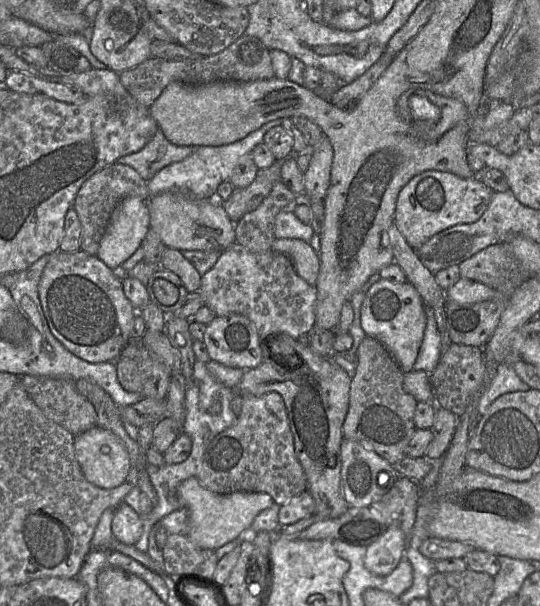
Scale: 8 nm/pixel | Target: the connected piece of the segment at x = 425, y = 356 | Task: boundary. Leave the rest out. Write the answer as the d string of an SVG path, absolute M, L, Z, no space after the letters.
M425 306L425 312L427 316L426 328L413 371L425 371L430 374L442 356L442 342L437 329L433 308L431 306Z

